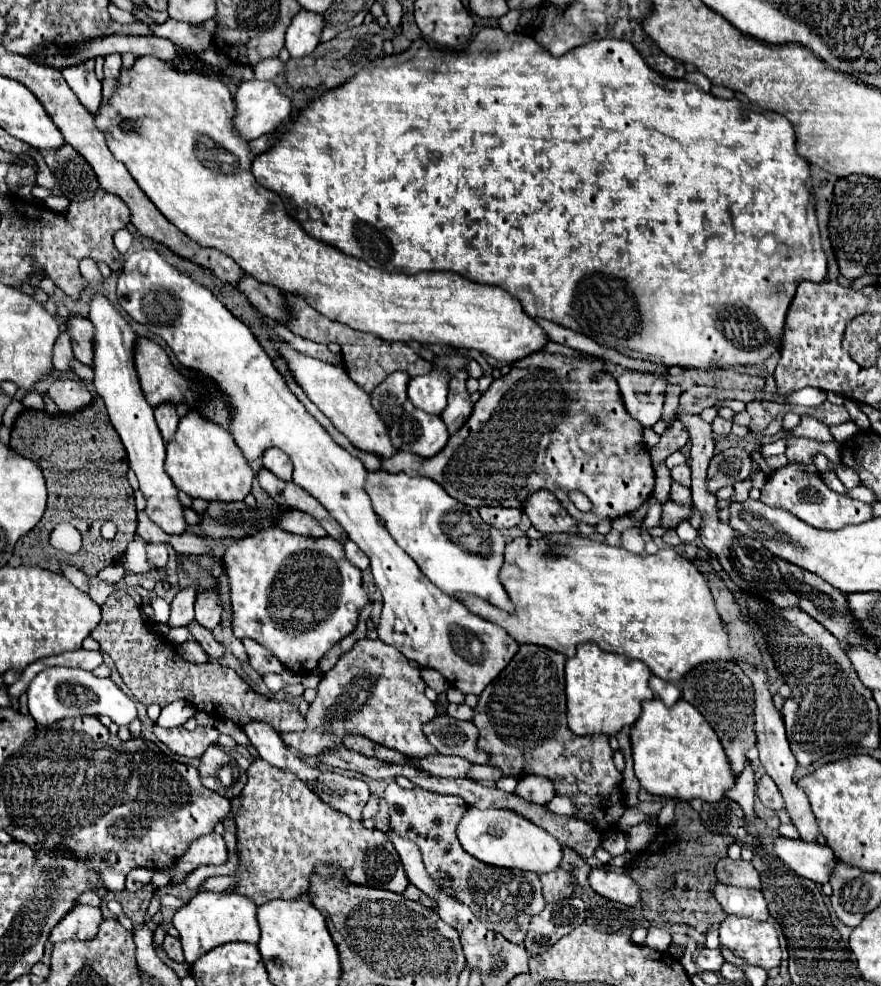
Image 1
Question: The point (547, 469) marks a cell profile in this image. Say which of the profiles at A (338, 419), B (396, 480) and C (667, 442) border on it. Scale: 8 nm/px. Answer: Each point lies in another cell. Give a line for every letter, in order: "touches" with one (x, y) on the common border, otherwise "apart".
A: touches (390, 457)
B: touches (432, 480)
C: touches (650, 457)

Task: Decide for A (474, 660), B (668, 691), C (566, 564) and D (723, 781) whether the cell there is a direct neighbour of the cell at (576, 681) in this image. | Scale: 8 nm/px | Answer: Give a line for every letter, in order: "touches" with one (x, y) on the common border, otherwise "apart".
A: apart
B: touches (649, 686)
C: touches (612, 652)
D: touches (641, 711)

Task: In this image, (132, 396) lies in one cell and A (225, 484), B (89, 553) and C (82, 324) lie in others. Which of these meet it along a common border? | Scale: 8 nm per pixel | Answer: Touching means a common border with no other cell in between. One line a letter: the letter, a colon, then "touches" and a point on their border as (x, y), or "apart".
A: touches (166, 471)
B: touches (115, 430)
C: touches (93, 340)

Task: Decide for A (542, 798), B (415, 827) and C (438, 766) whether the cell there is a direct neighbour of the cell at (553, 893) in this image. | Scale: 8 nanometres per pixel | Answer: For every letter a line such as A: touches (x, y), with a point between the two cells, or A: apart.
A: apart
B: touches (541, 889)
C: apart

